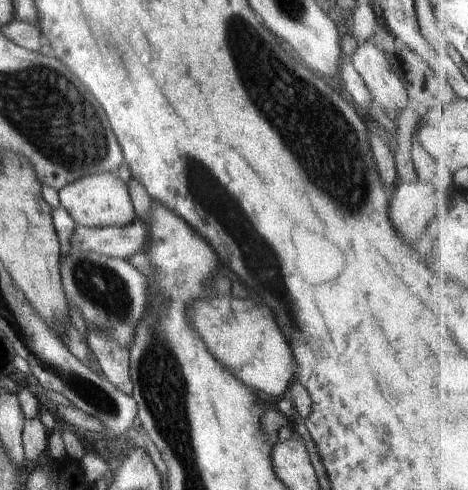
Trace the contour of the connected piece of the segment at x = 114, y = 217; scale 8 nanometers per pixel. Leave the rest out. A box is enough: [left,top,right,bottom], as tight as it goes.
[58,173,138,228]

